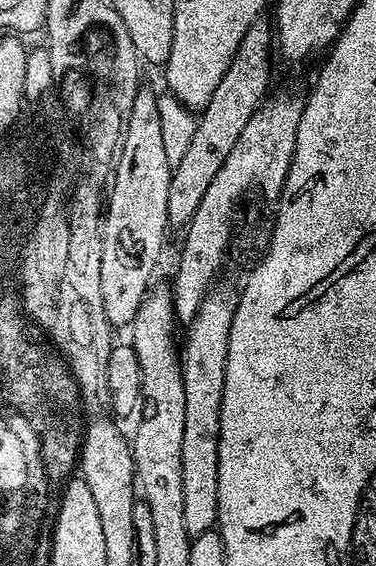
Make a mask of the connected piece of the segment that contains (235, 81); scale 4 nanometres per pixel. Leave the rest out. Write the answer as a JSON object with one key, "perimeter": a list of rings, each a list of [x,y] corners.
{"perimeter":[[[259,20],[244,32],[244,40],[240,40],[240,48],[236,48],[236,56],[228,64],[228,72],[224,72],[224,80],[216,84],[216,92],[212,92],[212,100],[197,115],[197,126],[189,141],[189,147],[180,162],[170,172],[168,184],[168,218],[171,227],[185,227],[196,212],[200,200],[204,200],[204,192],[208,192],[208,184],[224,168],[224,160],[228,160],[228,152],[234,150],[236,140],[240,140],[240,132],[244,132],[248,120],[252,120],[254,111],[262,105],[270,86],[270,46],[275,45],[276,34],[271,23]]]}

